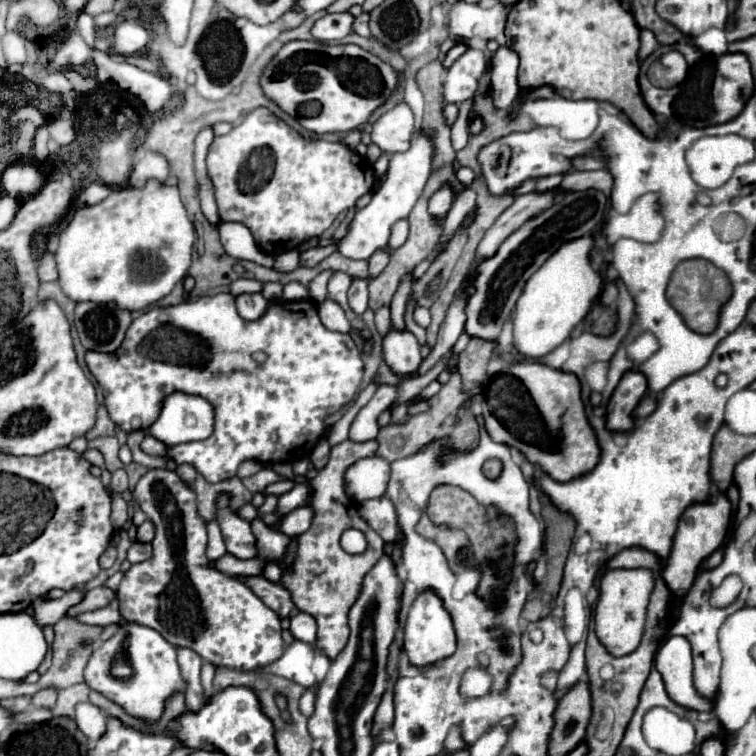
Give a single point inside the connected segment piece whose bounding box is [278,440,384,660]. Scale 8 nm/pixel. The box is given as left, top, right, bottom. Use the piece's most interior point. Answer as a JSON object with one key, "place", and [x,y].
{"place":[326,581]}

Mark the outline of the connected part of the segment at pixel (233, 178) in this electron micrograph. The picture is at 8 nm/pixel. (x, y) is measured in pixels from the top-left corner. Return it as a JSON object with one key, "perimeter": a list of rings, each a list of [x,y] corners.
{"perimeter":[[[268,108],[252,110],[226,136],[216,136],[210,146],[206,164],[214,184],[220,218],[246,224],[254,240],[258,242],[258,248],[262,248],[262,252],[270,256],[294,250],[302,242],[322,236],[332,226],[336,216],[352,208],[358,198],[372,190],[376,182],[374,170],[368,160],[364,162],[364,158],[360,158],[346,144],[304,138]]]}

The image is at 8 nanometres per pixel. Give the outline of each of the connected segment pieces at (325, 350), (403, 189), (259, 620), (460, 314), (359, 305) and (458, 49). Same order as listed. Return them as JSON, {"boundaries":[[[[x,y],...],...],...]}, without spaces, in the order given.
{"boundaries":[[[[216,294],[216,296],[204,296],[192,302],[182,302],[178,306],[168,306],[168,308],[154,308],[144,312],[142,316],[134,318],[128,332],[126,332],[126,340],[122,342],[122,352],[118,352],[118,356],[106,356],[102,352],[86,352],[86,364],[92,372],[92,376],[98,380],[98,384],[104,390],[104,404],[108,408],[110,418],[124,430],[124,432],[132,432],[132,430],[140,430],[140,428],[148,428],[160,414],[160,404],[162,400],[172,394],[174,390],[180,392],[188,392],[188,394],[196,394],[206,398],[212,406],[214,406],[214,434],[208,440],[200,440],[200,442],[186,442],[186,444],[178,444],[174,446],[174,460],[176,464],[188,462],[192,464],[208,482],[220,482],[226,478],[236,476],[238,466],[244,460],[258,460],[262,464],[274,464],[274,462],[296,462],[302,458],[308,458],[312,448],[316,446],[316,442],[320,440],[320,436],[324,434],[324,420],[328,414],[338,412],[346,402],[350,402],[354,398],[354,394],[360,388],[362,382],[362,358],[360,358],[360,350],[356,348],[354,340],[348,334],[342,332],[332,332],[328,330],[320,318],[318,318],[318,308],[312,300],[302,300],[302,302],[274,302],[270,306],[270,310],[254,322],[242,320],[232,294]]],[[[414,132],[412,146],[402,152],[394,154],[386,172],[386,180],[378,192],[374,192],[368,206],[358,210],[348,226],[348,234],[338,242],[338,252],[352,260],[368,260],[374,252],[388,248],[388,238],[392,226],[410,214],[416,200],[420,198],[424,184],[430,176],[430,160],[432,160],[432,140],[422,132]]],[[[148,470],[132,492],[156,526],[152,560],[132,564],[118,586],[120,616],[160,632],[176,648],[190,648],[214,666],[252,672],[282,656],[280,618],[246,584],[208,566],[206,526],[198,518],[196,492],[174,470]]],[[[462,290],[456,292],[456,300],[452,302],[444,324],[440,326],[438,342],[436,342],[436,346],[430,350],[430,354],[422,360],[422,364],[418,366],[416,374],[426,374],[428,370],[432,370],[432,368],[442,360],[442,356],[446,356],[446,354],[452,350],[452,346],[456,344],[456,340],[458,340],[460,334],[464,332],[464,320],[466,320],[466,316],[464,316],[464,296],[466,296],[466,294],[464,294]]],[[[352,278],[348,288],[348,304],[354,314],[362,314],[368,308],[368,282],[364,278]]],[[[457,43],[454,47],[448,50],[442,66],[444,68],[450,68],[452,64],[468,49],[468,46],[464,43]]]]}

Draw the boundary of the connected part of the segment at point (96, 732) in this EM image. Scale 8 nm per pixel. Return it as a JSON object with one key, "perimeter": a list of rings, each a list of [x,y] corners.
{"perimeter":[[[82,702],[76,706],[74,720],[76,720],[80,732],[92,742],[98,740],[98,736],[102,736],[102,732],[106,732],[106,714],[90,702]]]}

